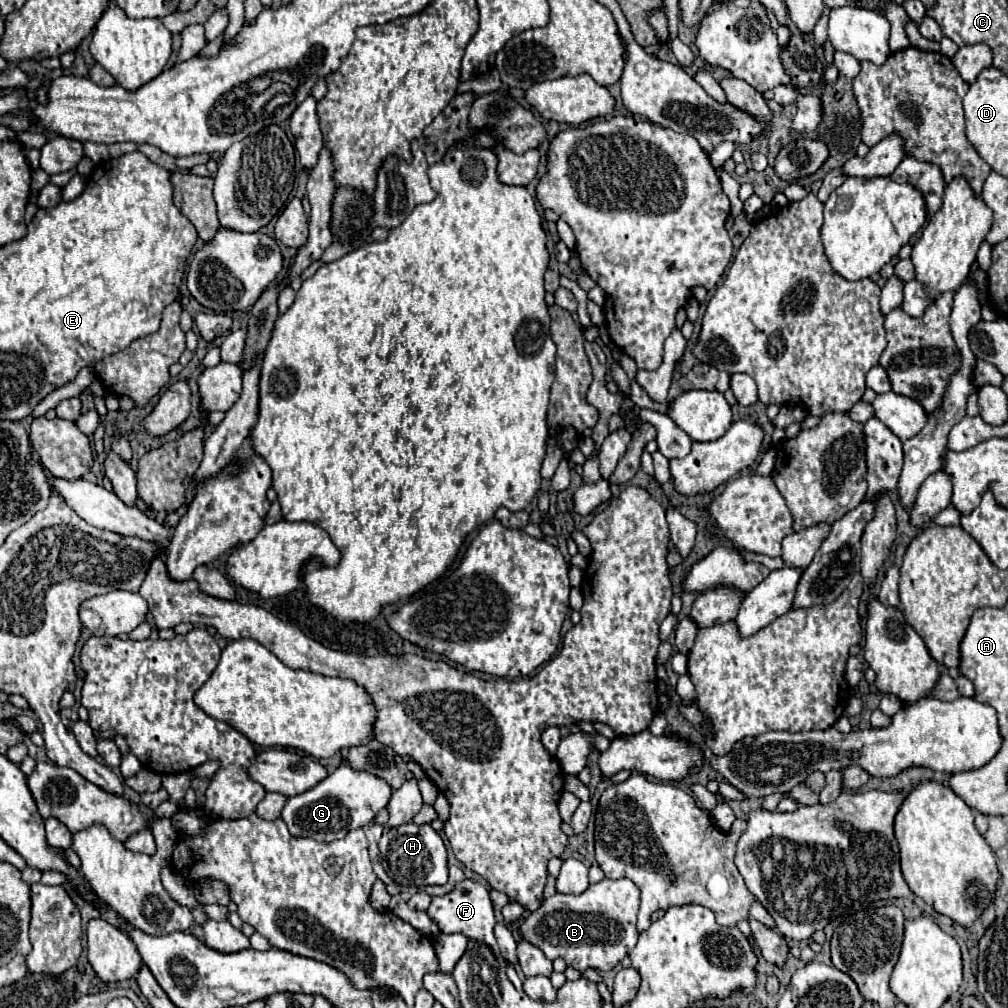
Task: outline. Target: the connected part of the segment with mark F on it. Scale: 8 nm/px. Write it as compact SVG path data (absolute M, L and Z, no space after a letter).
M466 879L462 883L456 885L456 889L444 897L434 897L430 907L428 907L428 917L438 925L440 933L462 933L470 939L476 939L476 941L482 941L486 945L490 945L490 949L496 953L496 957L502 961L504 967L506 961L500 957L498 953L498 945L496 945L496 939L494 939L494 925L496 925L496 917L494 917L494 907L492 907L492 901L490 901L490 895L488 895L488 889L472 879Z

